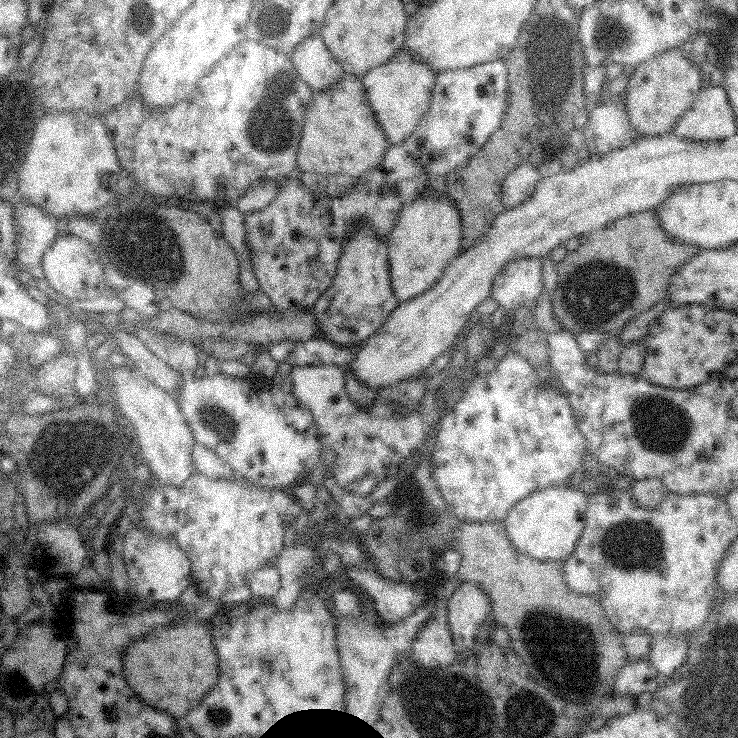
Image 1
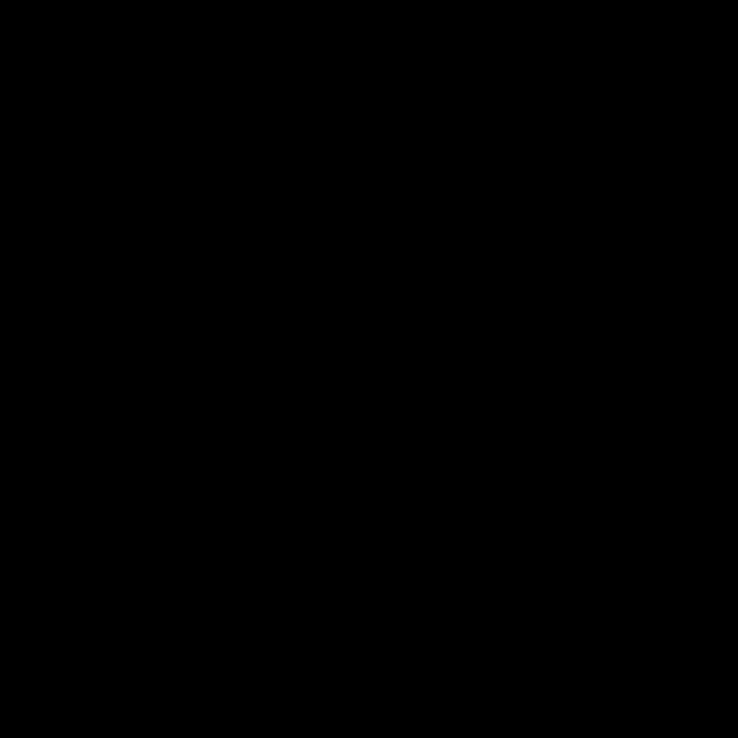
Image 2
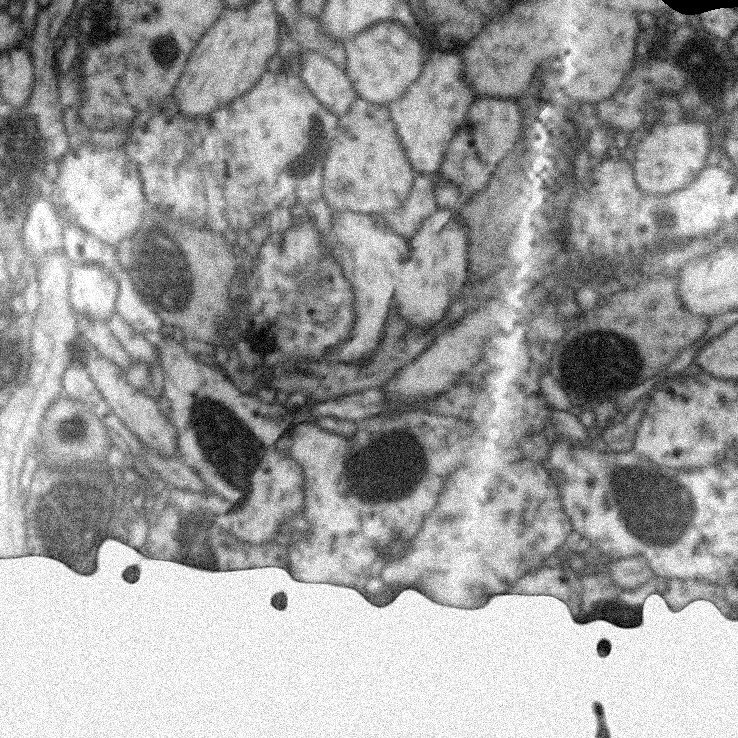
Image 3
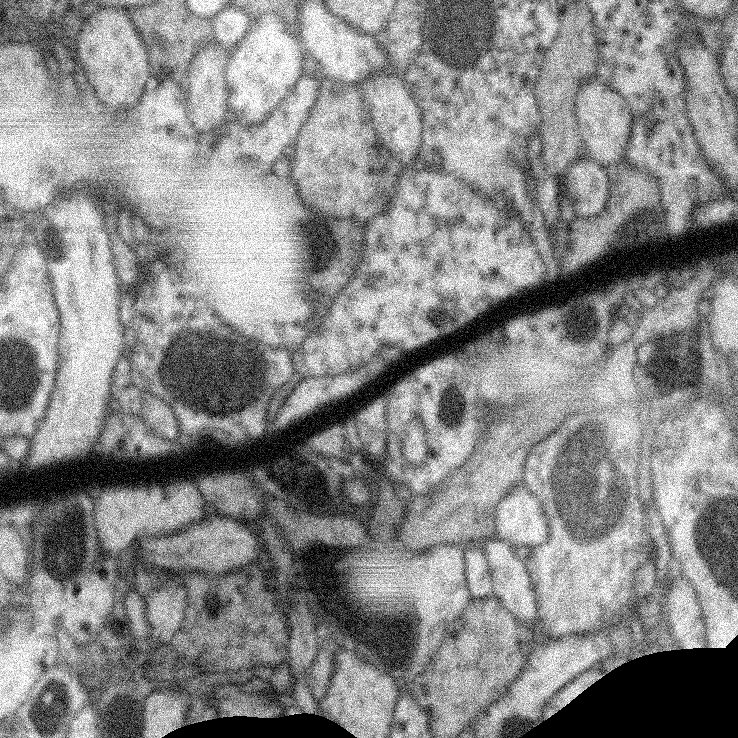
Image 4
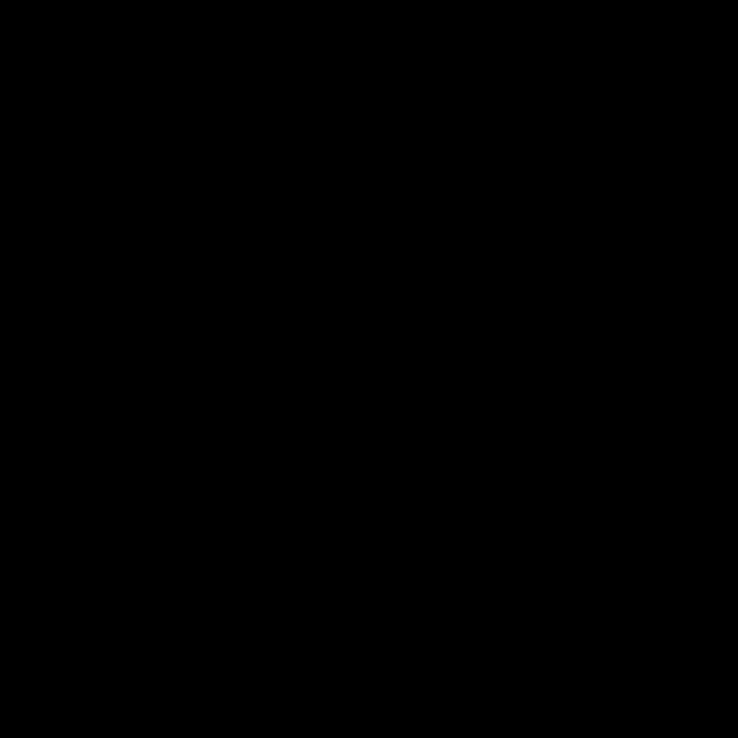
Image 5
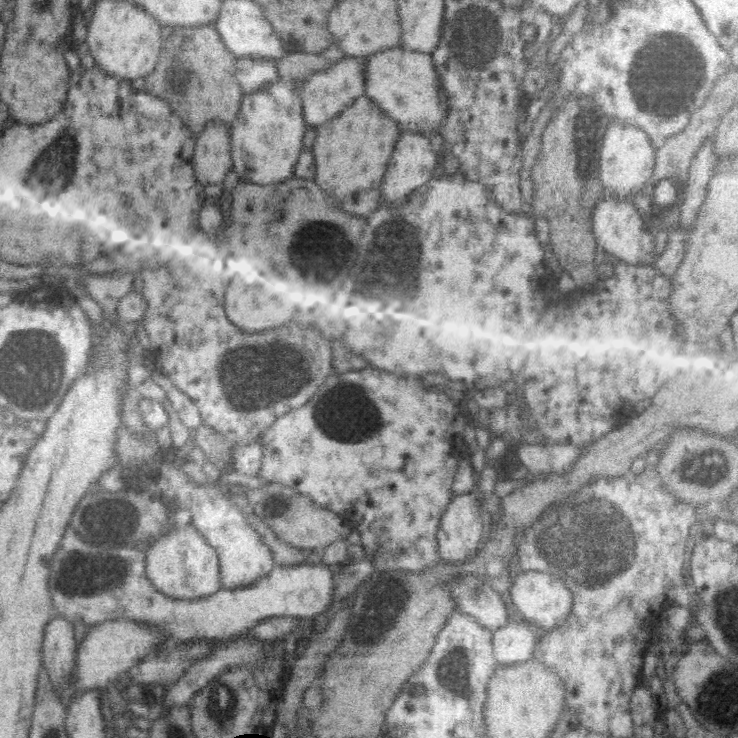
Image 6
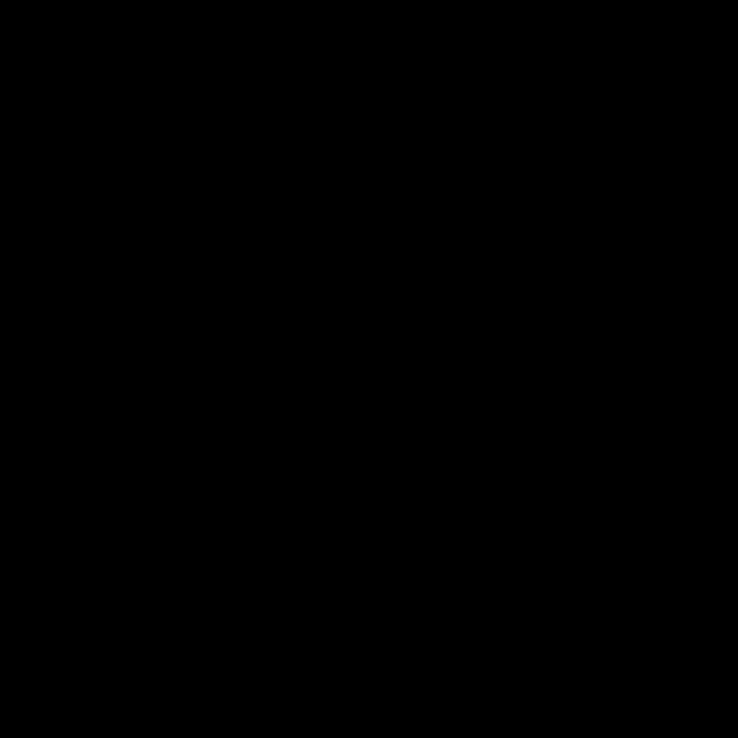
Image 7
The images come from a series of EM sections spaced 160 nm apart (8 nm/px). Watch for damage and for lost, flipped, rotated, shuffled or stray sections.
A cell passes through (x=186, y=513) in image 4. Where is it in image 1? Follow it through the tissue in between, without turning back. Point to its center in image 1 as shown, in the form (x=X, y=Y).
(x=545, y=526)

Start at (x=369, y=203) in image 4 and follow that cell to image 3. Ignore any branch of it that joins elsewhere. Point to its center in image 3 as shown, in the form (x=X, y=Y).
(x=364, y=170)

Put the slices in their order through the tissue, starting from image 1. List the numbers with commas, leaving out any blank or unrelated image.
1, 3, 6, 4

